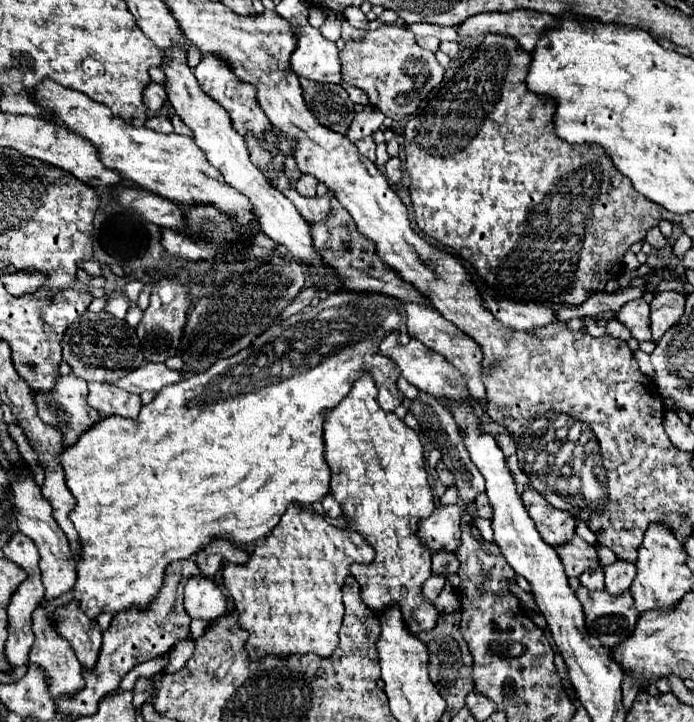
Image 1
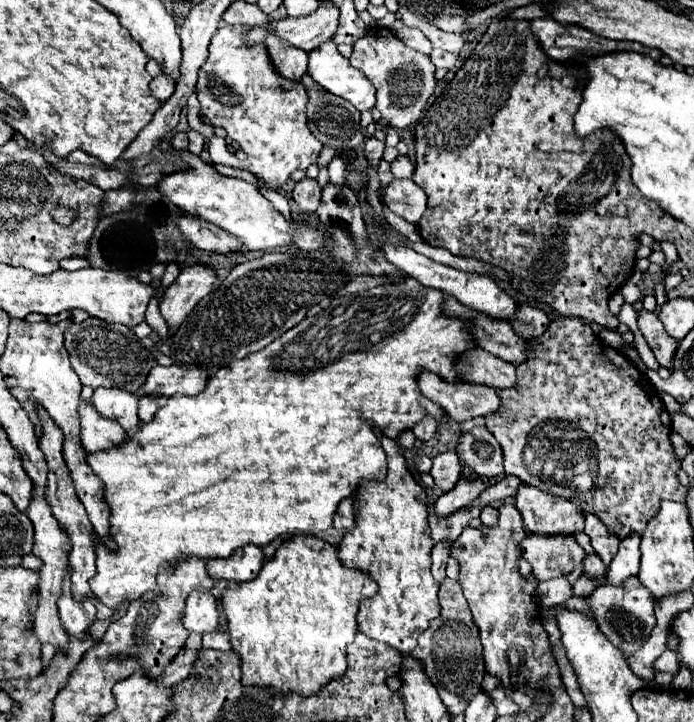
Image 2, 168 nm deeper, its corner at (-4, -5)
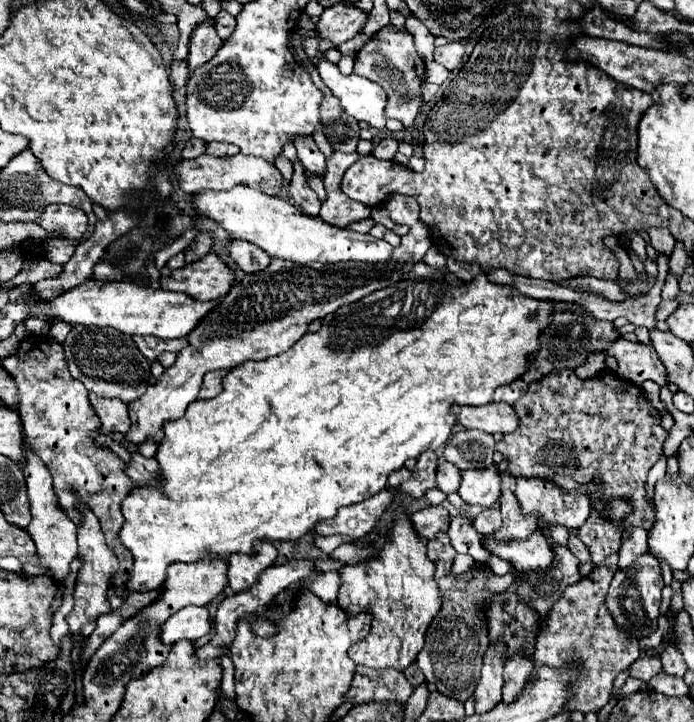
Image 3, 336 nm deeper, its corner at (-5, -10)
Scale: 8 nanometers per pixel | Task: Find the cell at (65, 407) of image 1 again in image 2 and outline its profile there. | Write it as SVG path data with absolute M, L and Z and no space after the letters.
M80 404L80 442L86 452L108 450L126 438L126 430L118 422L98 414L94 406Z

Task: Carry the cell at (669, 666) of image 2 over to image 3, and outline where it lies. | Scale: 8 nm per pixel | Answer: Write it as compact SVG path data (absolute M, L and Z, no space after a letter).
M639 657L631 667L629 673L631 677L637 677L641 681L649 681L651 677L655 677L661 671L661 661L659 657Z

